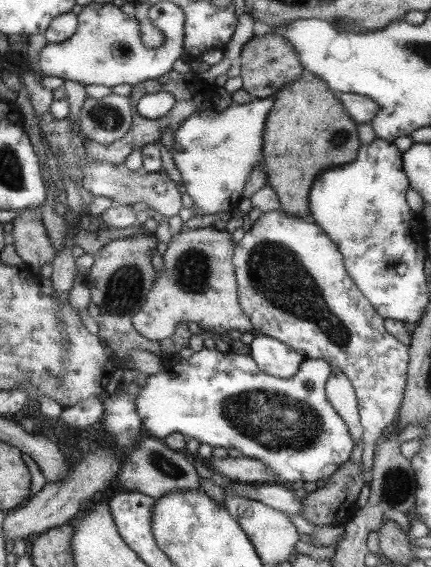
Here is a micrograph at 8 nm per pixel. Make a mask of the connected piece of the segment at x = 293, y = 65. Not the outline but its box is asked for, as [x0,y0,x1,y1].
[238,33,305,99]

